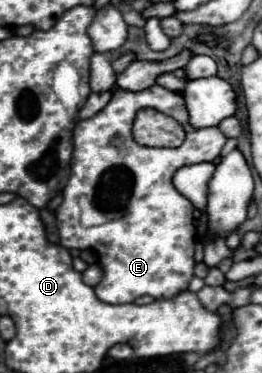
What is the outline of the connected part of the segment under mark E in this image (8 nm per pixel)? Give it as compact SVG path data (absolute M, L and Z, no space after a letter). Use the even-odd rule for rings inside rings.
M158 83L150 85L144 91L128 91L128 89L116 89L110 103L98 111L90 119L80 119L74 129L74 157L70 165L68 183L64 187L64 203L56 211L58 221L58 233L60 233L60 245L66 249L94 249L100 257L100 263L104 267L102 281L94 287L98 299L106 303L130 303L140 295L152 295L154 299L172 299L178 293L188 289L188 283L194 277L194 245L196 245L196 227L194 217L190 209L190 201L176 191L172 185L172 175L184 167L204 161L216 161L222 147L226 143L224 133L218 127L206 127L206 129L194 129L188 121L188 111L184 107L184 97L180 93L168 91L160 87ZM140 109L160 109L166 115L172 115L180 121L180 125L186 131L186 139L176 149L156 149L156 147L142 147L132 139L132 123ZM86 195L92 199L94 205L100 209L112 211L116 217L104 225L98 227L82 227L80 225L80 207L78 197Z

